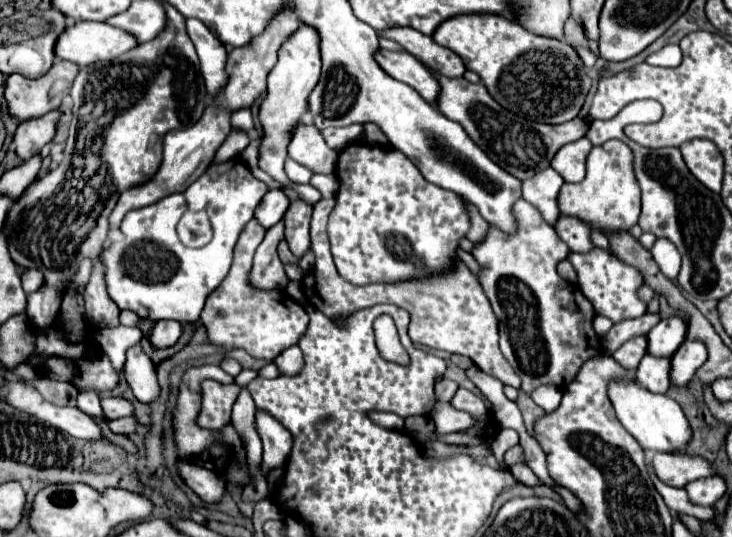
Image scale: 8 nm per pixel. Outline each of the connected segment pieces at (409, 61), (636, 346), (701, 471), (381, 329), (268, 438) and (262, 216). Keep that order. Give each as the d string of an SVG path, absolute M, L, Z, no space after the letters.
M378 48L374 58L388 76L392 76L394 80L402 80L404 84L410 84L430 104L436 102L436 96L440 94L440 86L436 78L428 72L428 68L420 64L412 54L408 54L406 50L394 52L394 50Z
M634 336L632 340L624 342L612 356L614 360L622 366L622 368L638 368L640 358L646 354L646 346L648 346L648 338L646 336Z
M656 452L652 464L654 464L658 478L664 484L674 486L674 488L682 488L684 484L696 478L706 478L706 476L716 474L714 466L706 458L692 456L686 452L676 452L676 454Z
M385 314L378 317L373 328L380 355L386 360L407 364L409 356L405 350L400 350L400 339L392 318Z
M260 410L256 414L256 428L264 444L260 470L264 476L268 476L268 472L282 468L284 460L288 460L288 452L292 450L292 436L288 430L284 430L282 424L276 424L272 416L264 416L264 412Z
M268 190L262 202L258 204L254 216L260 220L260 224L264 224L264 228L272 228L284 218L288 206L290 198L282 190Z

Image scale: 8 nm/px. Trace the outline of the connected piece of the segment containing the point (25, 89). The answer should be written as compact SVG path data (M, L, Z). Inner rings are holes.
M56 60L56 68L48 70L40 78L26 78L20 74L10 74L6 80L6 100L10 106L10 114L16 116L20 122L32 116L42 116L44 112L50 112L52 108L60 108L62 98L70 92L72 82L76 74L80 72L80 66L68 60Z

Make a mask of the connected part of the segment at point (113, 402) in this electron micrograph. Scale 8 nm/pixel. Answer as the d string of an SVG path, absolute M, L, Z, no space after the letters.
M102 398L102 412L106 420L122 418L122 416L132 416L132 404L124 398Z

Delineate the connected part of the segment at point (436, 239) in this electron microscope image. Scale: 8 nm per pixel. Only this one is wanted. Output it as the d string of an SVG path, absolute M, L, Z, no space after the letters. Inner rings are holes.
M350 144L342 150L336 166L340 190L336 194L336 206L330 214L328 236L332 244L334 264L338 274L352 284L364 286L372 282L400 282L408 278L422 278L442 272L452 266L456 258L458 240L466 236L470 218L466 202L444 188L428 184L420 170L394 148L372 148L366 144Z

